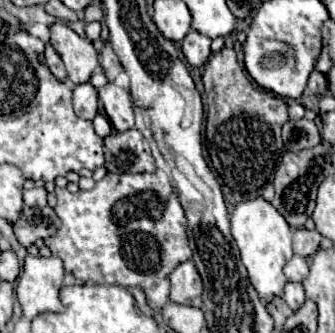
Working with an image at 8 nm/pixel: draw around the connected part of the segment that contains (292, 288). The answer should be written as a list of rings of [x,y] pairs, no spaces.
[[[287,282],[285,292],[283,292],[283,300],[289,304],[291,310],[297,310],[305,302],[303,286],[301,284],[295,284],[295,282]]]

